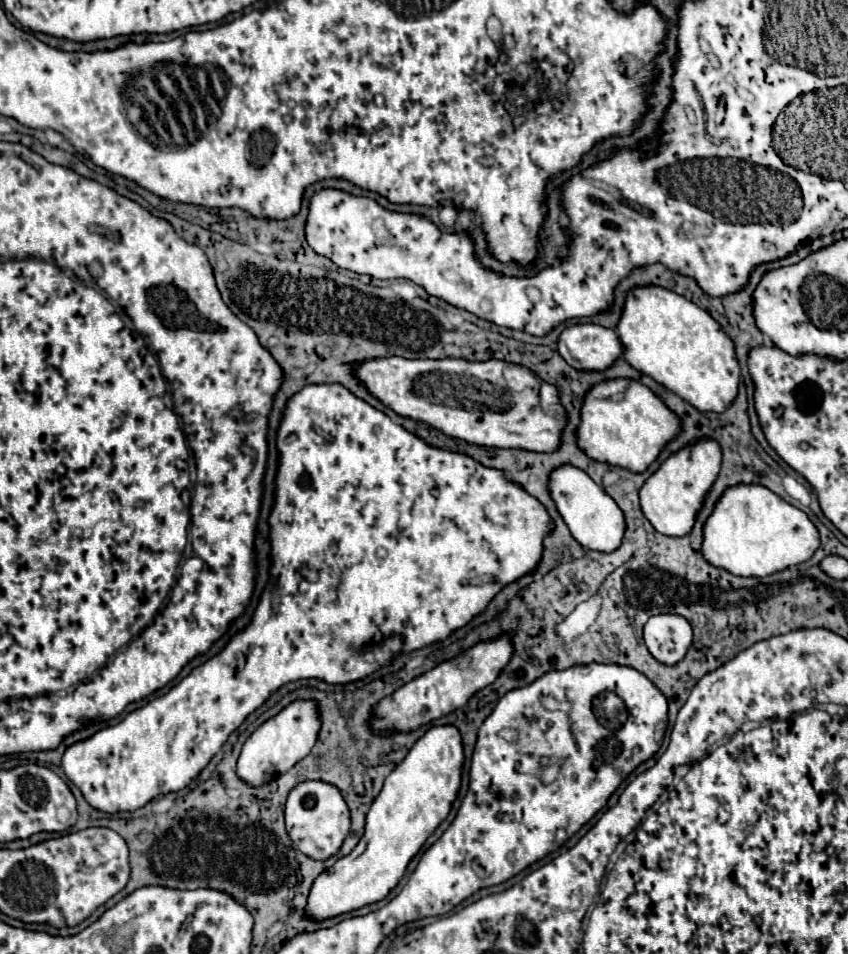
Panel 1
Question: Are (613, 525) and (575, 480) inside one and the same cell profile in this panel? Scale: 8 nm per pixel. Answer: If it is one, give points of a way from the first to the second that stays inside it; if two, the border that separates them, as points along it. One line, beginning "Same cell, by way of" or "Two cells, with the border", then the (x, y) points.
Same cell, by way of (599, 502)

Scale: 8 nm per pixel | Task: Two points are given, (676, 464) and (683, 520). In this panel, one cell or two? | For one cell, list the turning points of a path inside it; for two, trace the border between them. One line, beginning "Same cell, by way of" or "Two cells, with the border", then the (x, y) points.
Same cell, by way of (683, 506)

